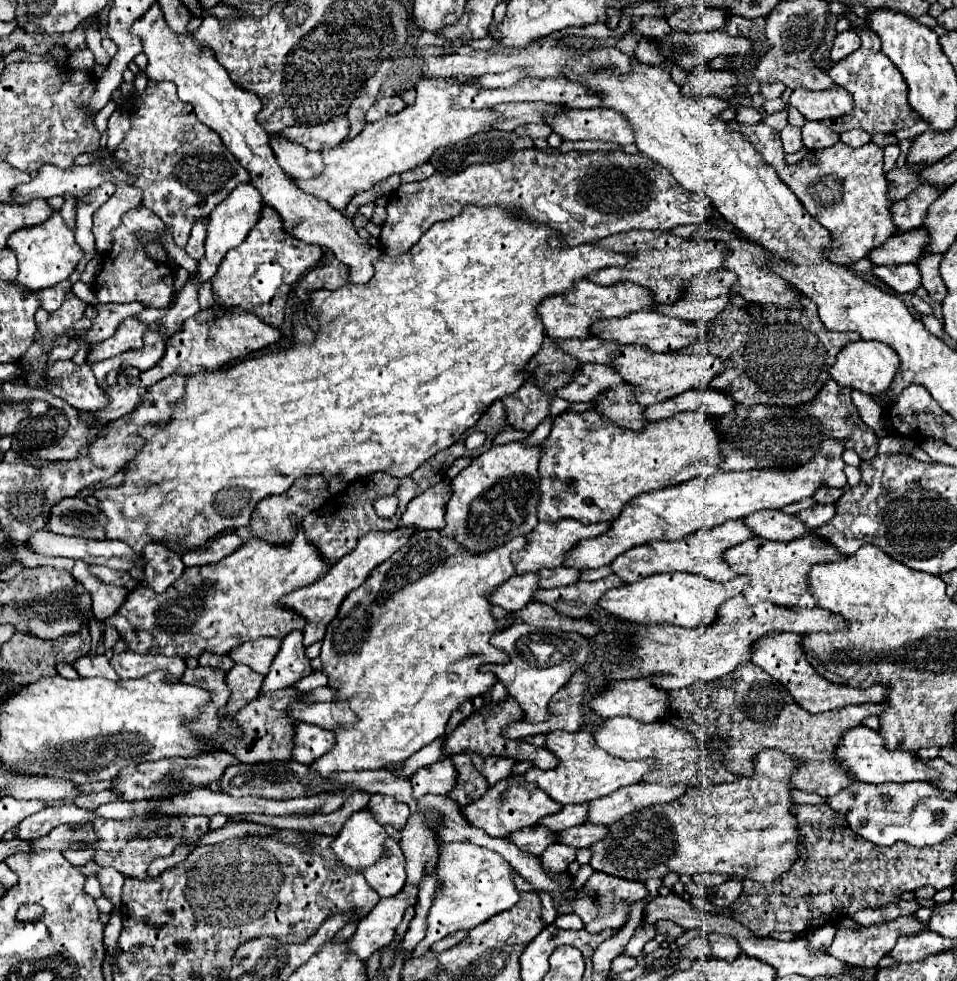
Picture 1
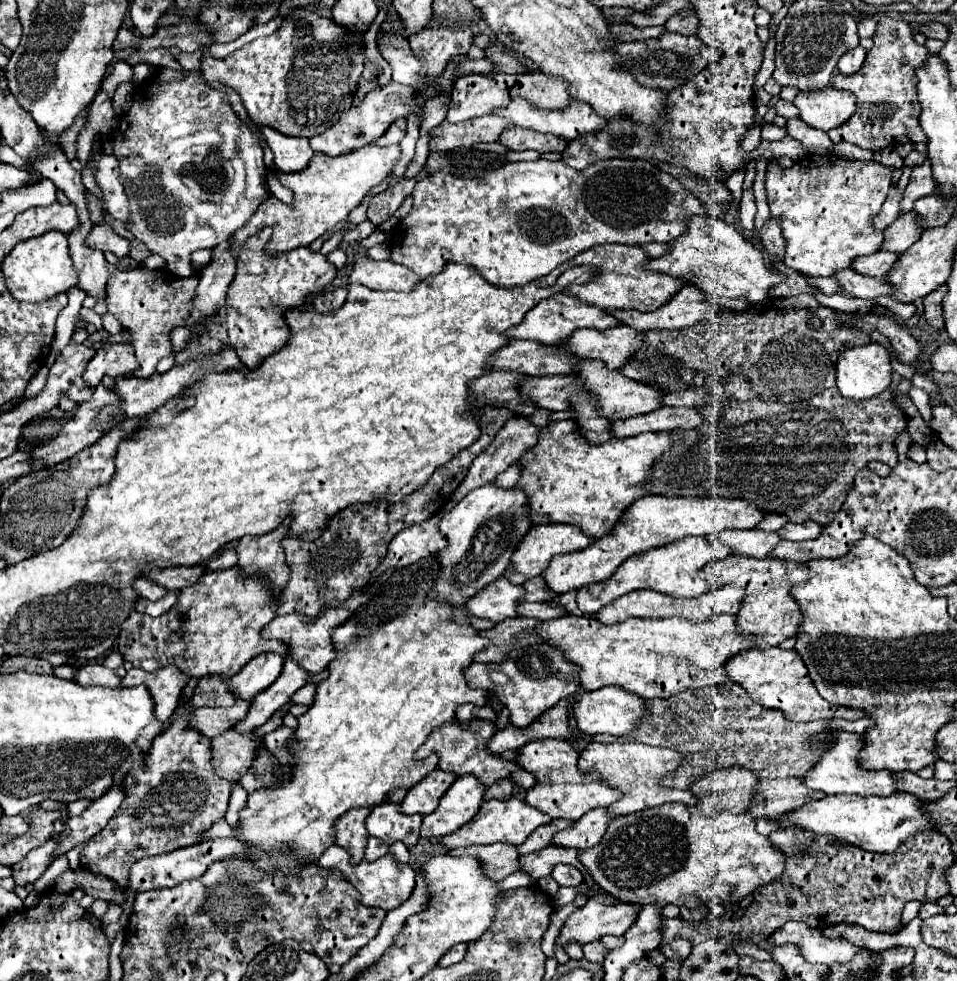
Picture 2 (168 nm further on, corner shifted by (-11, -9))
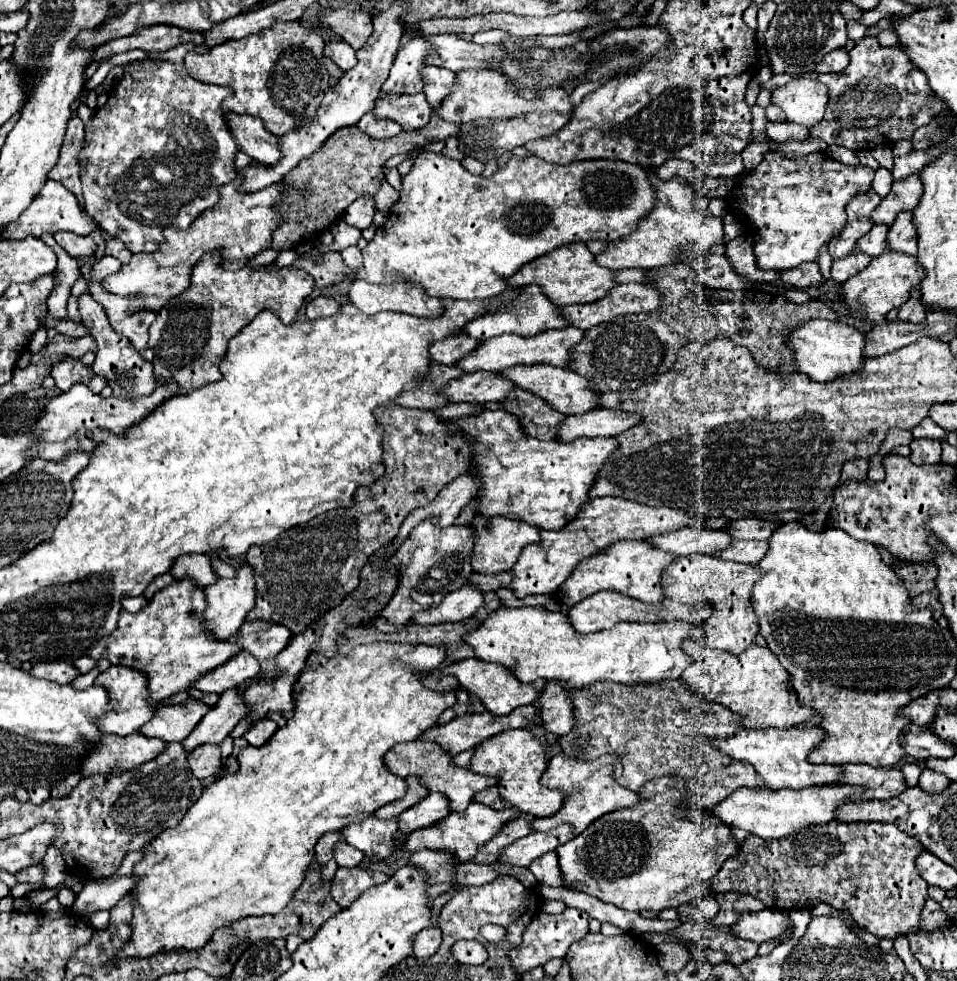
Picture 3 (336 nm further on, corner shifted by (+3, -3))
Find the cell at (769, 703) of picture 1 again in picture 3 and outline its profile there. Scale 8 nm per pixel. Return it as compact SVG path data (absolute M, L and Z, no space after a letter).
M681 679L665 681L665 683L647 683L637 687L627 687L619 683L593 683L593 687L575 689L573 697L577 707L577 729L573 729L569 735L563 735L559 739L563 753L577 755L581 759L595 759L601 753L623 751L627 759L621 759L621 763L617 763L615 779L619 779L619 783L631 791L639 791L641 785L653 777L677 775L687 781L689 803L711 809L717 803L721 803L721 799L727 799L729 793L741 787L769 789L763 783L763 779L757 775L753 765L745 761L735 761L713 745L715 739L733 737L743 727L741 715L731 713L723 705L705 703L703 699L699 699L699 695L693 695L693 691Z

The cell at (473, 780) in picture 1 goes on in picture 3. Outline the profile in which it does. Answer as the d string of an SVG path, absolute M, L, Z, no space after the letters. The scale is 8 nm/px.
M429 793L417 807L411 807L409 811L403 811L399 815L399 835L407 837L417 829L425 829L441 819L445 819L451 813L449 799L441 793Z

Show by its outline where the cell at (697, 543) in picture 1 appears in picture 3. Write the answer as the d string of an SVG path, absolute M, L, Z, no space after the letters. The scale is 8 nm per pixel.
M647 539L641 541L617 541L611 551L601 551L601 555L595 555L593 559L585 559L577 571L557 589L557 599L569 607L575 603L587 599L589 595L603 591L603 589L613 589L619 593L625 593L629 597L635 597L645 603L659 603L665 599L663 585L661 585L661 575L669 563L677 559L669 551L661 551L659 547L651 545Z

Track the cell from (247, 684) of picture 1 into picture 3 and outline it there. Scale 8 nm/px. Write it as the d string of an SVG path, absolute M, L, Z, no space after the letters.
M193 697L179 705L161 705L157 715L153 715L153 719L141 727L141 733L165 741L183 741L197 727L205 713L207 705Z

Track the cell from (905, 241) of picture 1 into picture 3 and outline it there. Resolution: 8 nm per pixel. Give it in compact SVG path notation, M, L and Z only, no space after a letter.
M851 251L849 255L835 259L833 267L831 267L831 277L837 283L845 283L849 277L853 277L855 273L863 271L867 265L871 263L871 257L861 253L861 251Z

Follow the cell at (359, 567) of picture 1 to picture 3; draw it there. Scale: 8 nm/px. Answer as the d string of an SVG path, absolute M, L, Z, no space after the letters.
M255 619L255 621L245 621L237 631L235 639L231 637L229 641L241 643L245 651L251 651L261 663L261 673L275 679L279 675L275 657L287 647L291 635L293 635L291 629L285 625Z

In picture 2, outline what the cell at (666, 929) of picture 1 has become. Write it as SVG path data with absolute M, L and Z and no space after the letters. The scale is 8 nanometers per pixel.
M675 939L671 943L665 943L661 947L661 951L665 953L667 959L673 959L673 961L685 961L691 953L691 943L685 941L685 939Z

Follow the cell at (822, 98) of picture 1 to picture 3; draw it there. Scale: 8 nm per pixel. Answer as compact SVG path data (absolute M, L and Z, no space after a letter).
M797 77L787 85L773 89L771 101L785 111L787 121L813 127L825 115L829 89L817 79Z

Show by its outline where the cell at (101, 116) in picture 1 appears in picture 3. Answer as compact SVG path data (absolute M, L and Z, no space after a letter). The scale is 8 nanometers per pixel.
M57 233L53 237L71 257L91 257L97 249L97 243L91 235L79 237L79 235L73 235L73 233Z

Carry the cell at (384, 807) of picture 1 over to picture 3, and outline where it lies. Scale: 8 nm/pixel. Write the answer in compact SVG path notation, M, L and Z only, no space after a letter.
M367 815L363 821L351 823L343 829L345 841L373 857L373 861L381 861L393 853L395 833L397 819L377 819L375 815Z

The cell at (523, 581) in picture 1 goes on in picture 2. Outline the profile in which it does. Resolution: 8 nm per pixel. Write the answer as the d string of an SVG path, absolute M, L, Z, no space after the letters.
M505 577L495 579L491 585L481 589L475 597L467 601L467 609L471 615L489 619L489 621L503 621L509 617L517 617L517 605L525 589L519 585L511 585Z

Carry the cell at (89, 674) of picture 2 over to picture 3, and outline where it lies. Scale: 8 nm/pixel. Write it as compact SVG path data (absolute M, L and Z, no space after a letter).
M65 661L37 663L37 665L33 665L33 669L29 673L35 675L35 677L41 677L41 679L49 679L49 681L61 683L61 685L73 683L73 679L77 679L81 675L77 667L73 667L71 663L65 663Z

